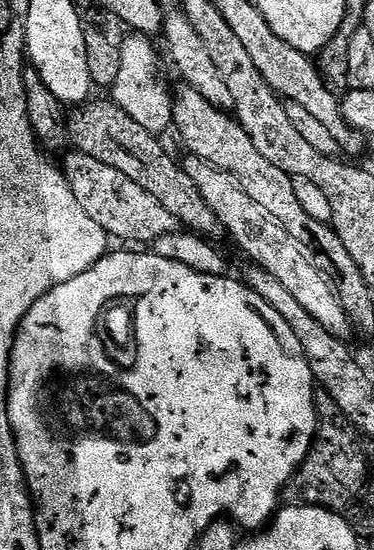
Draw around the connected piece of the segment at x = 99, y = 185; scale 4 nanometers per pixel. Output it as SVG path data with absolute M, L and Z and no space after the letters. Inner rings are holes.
M77 151L67 152L65 157L64 176L76 195L76 203L80 203L80 207L84 207L84 215L88 215L92 223L100 223L102 230L111 238L135 241L138 244L135 246L146 247L160 239L160 235L179 232L179 223L172 213L164 211L164 207L160 207L144 187L132 183L124 171L116 171L116 167L108 167L108 163L100 163L100 159L92 159L92 155Z

